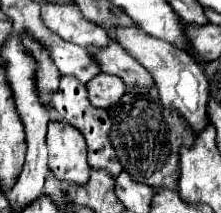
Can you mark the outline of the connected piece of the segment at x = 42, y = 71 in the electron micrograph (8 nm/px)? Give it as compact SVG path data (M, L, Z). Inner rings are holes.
M21 35L21 45L25 47L25 51L35 59L37 63L37 71L35 71L35 87L39 93L39 99L43 101L43 105L49 107L51 103L51 91L59 89L59 69L55 67L51 55L47 53L45 47L39 45L37 39L33 39L31 35Z

